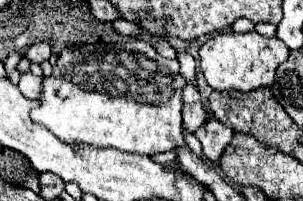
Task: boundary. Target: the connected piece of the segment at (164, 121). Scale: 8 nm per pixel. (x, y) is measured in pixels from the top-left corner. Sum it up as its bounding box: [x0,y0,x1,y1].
[31,39,189,155]

